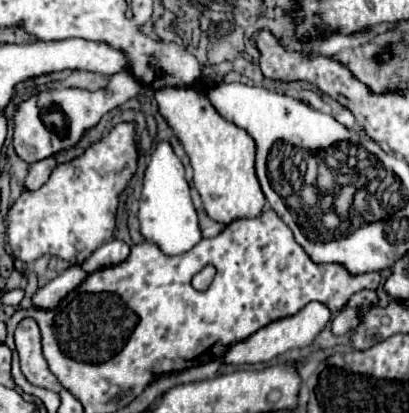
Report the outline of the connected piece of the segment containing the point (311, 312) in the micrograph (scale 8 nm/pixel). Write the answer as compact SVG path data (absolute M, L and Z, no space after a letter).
M311 302L307 304L303 310L299 310L295 316L289 316L289 318L281 318L277 322L271 322L269 326L261 328L259 332L255 332L253 336L249 336L247 340L243 342L237 342L233 344L227 354L223 356L223 360L227 364L259 364L259 362L269 362L273 360L275 356L287 352L287 350L293 350L293 348L305 348L309 346L315 336L329 324L329 318L331 318L331 312L325 304L321 302Z

